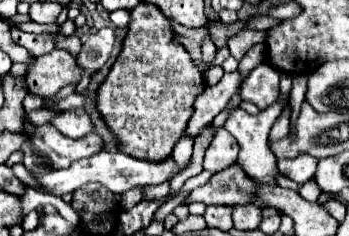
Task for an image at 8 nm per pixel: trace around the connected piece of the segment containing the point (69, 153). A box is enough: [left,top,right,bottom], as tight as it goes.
[22,124,104,174]

